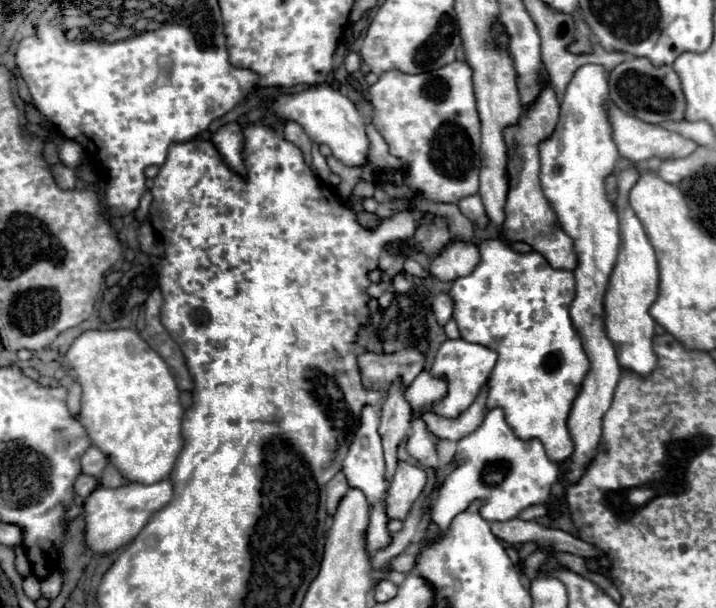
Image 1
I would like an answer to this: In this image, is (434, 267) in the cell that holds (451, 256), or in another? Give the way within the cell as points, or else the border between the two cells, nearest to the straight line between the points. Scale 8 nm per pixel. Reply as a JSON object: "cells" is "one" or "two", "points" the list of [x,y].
{"cells":"one","points":[[443,265]]}

